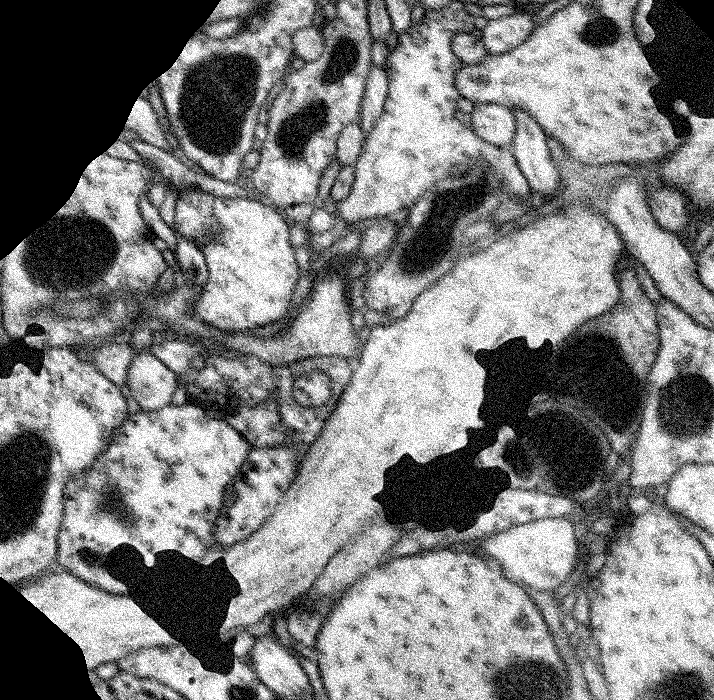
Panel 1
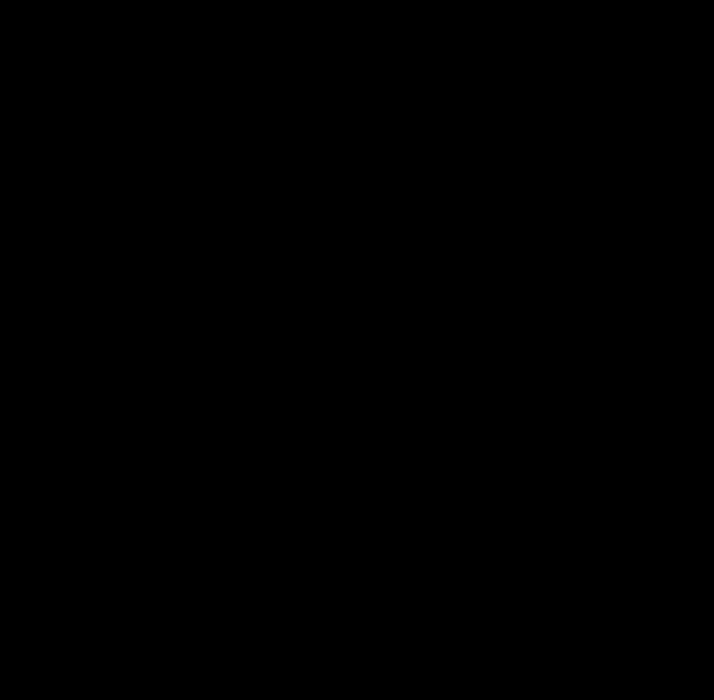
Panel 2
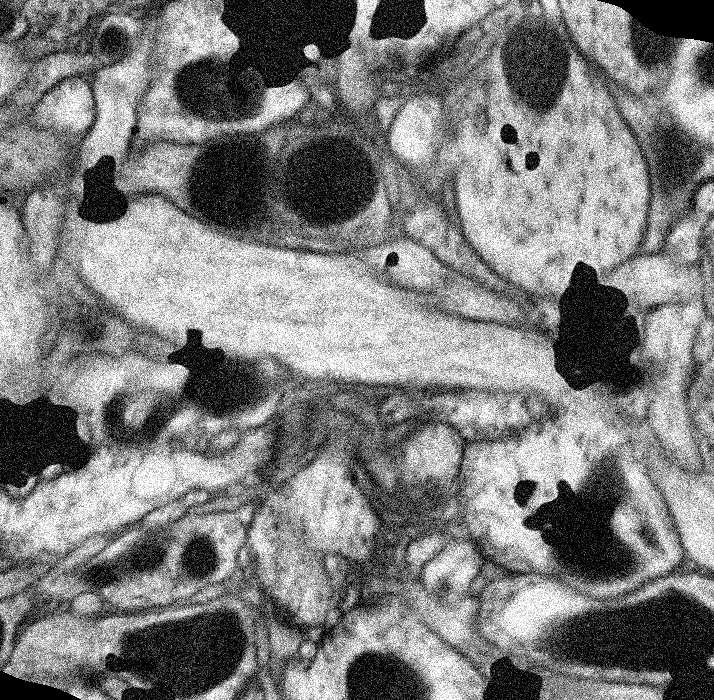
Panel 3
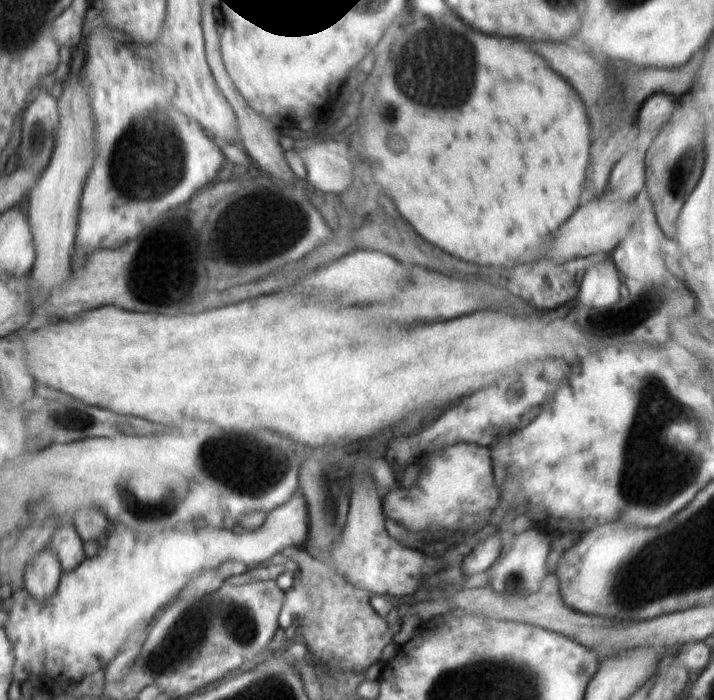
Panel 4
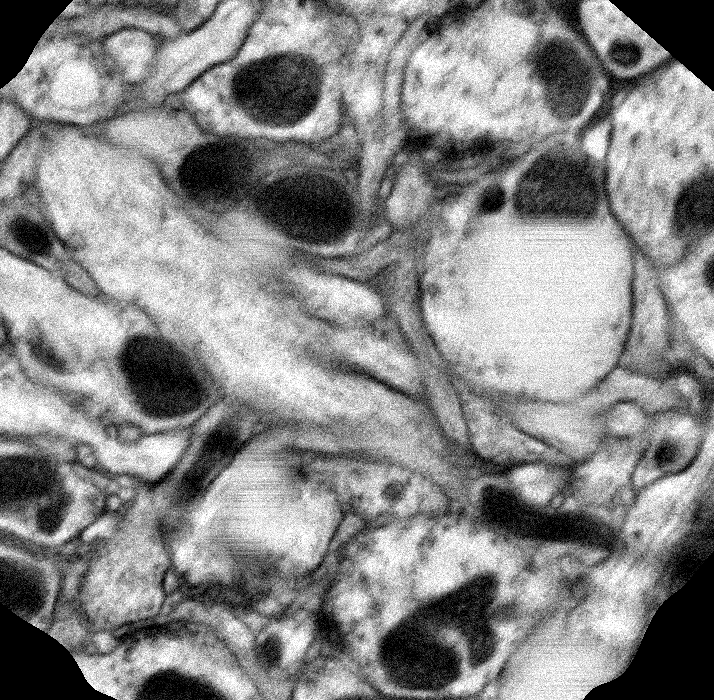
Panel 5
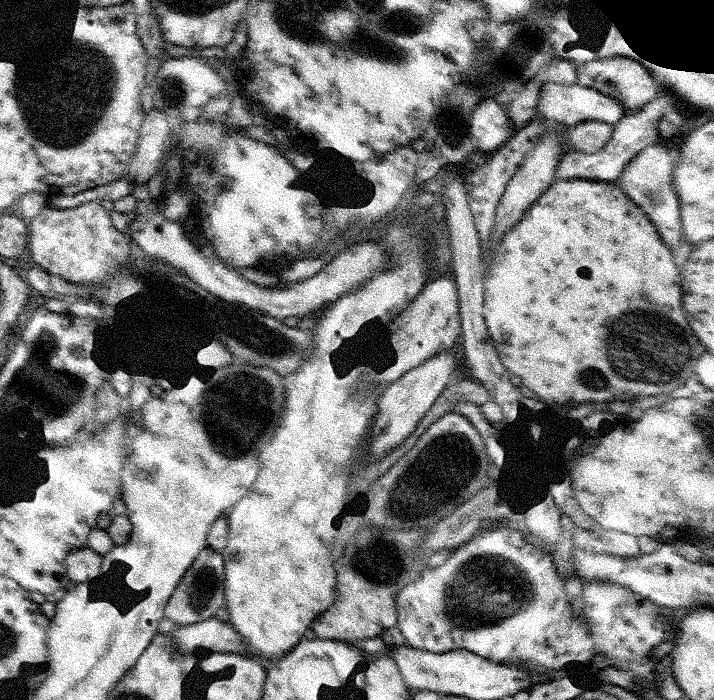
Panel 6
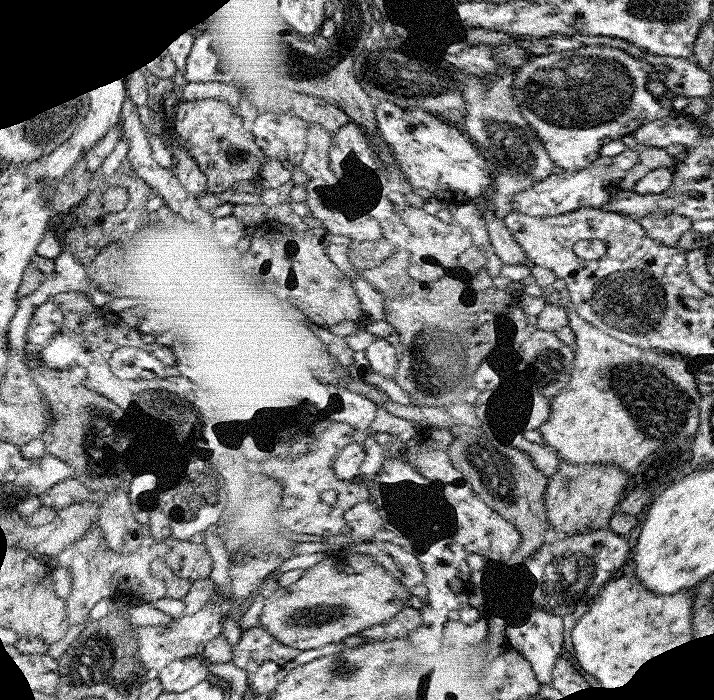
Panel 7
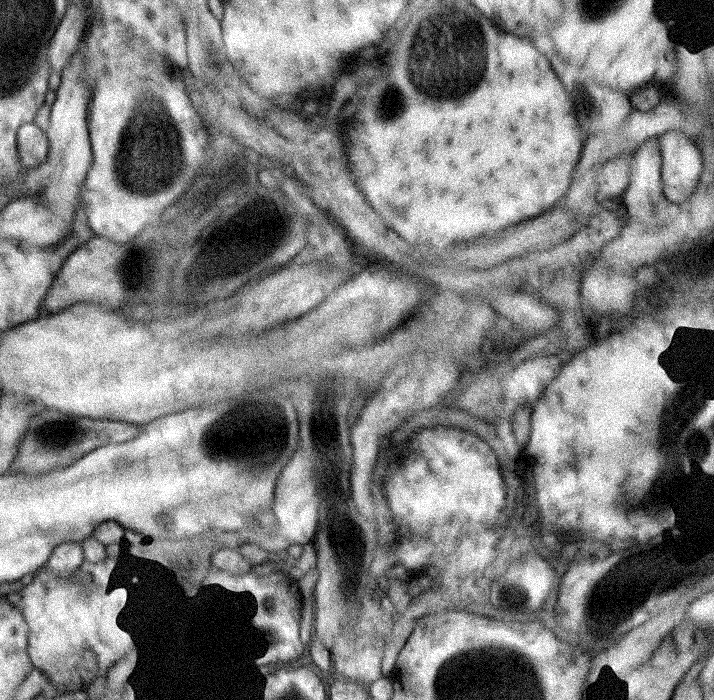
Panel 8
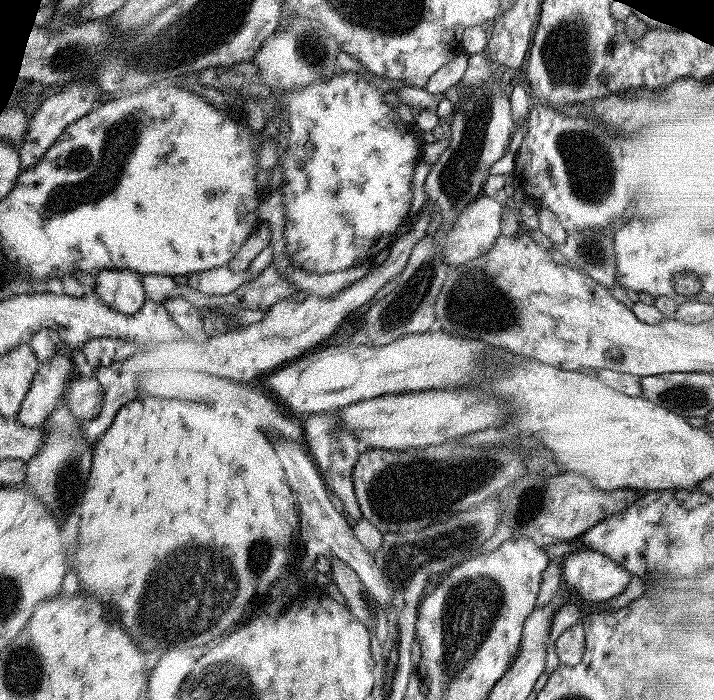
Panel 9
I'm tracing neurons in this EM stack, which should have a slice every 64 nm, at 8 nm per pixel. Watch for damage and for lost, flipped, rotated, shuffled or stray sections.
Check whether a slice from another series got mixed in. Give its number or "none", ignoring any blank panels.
7

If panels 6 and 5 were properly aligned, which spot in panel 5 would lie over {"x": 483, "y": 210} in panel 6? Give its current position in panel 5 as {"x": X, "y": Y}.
{"x": 479, "y": 420}

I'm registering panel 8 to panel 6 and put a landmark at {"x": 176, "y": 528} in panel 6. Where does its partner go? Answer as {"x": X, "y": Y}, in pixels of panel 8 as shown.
{"x": 122, "y": 475}

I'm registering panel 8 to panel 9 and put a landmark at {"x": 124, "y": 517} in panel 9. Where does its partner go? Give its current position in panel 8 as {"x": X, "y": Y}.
{"x": 525, "y": 104}

